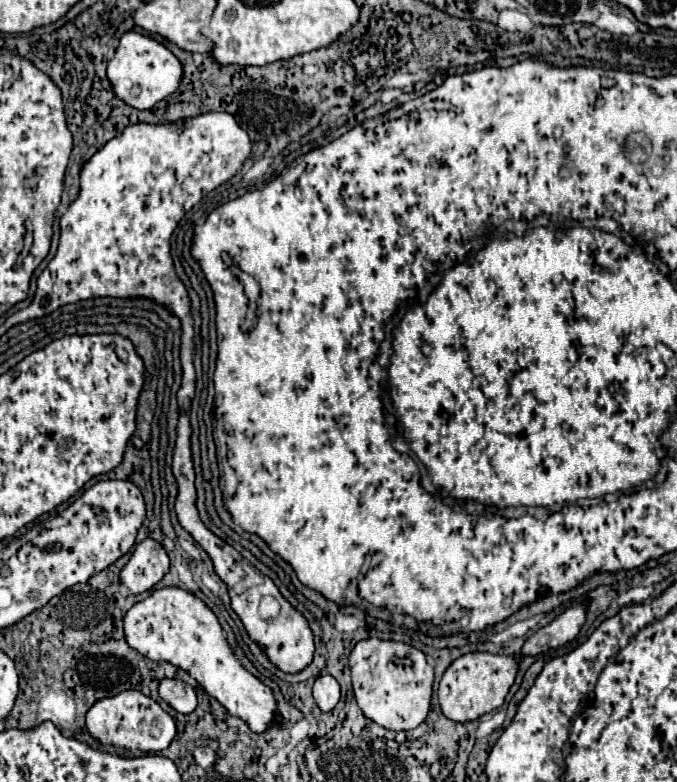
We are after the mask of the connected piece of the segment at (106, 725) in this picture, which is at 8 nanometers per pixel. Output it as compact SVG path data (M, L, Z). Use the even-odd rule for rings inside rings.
M124 690L116 696L96 700L86 712L86 728L94 740L108 746L118 746L126 750L140 752L162 752L176 736L176 724L160 704L138 690Z

